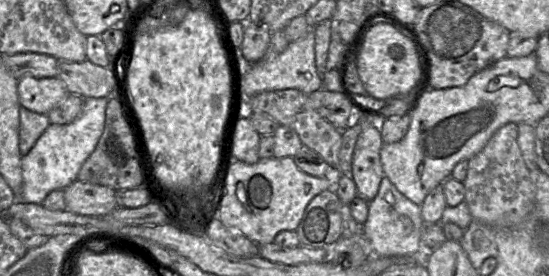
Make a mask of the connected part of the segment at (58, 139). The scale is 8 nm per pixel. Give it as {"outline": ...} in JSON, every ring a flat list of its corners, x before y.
{"outline":[[109,97,83,99,83,111,79,118,70,124,50,124,28,154,22,156,23,184,17,200,42,205,51,191,64,190,78,180,82,165,95,150,104,131]]}

